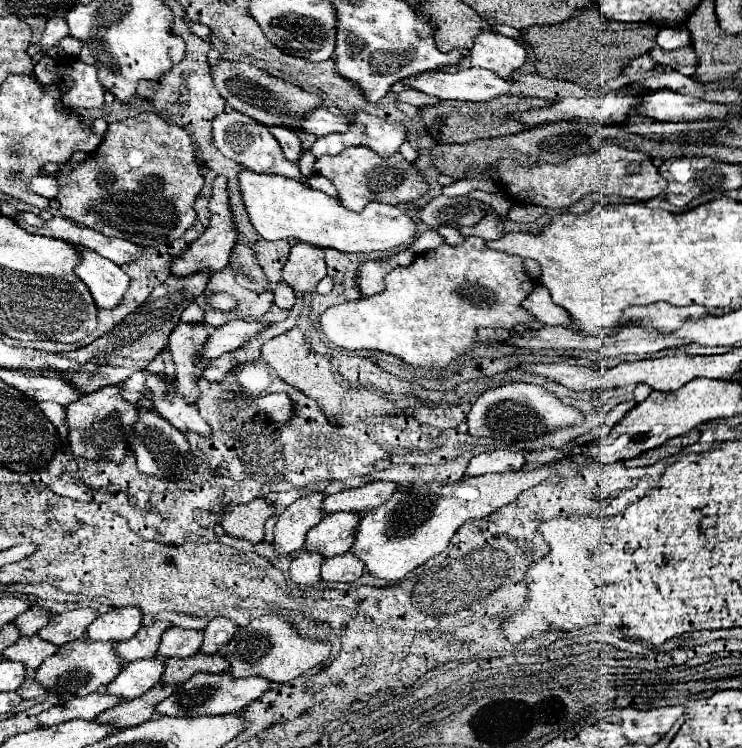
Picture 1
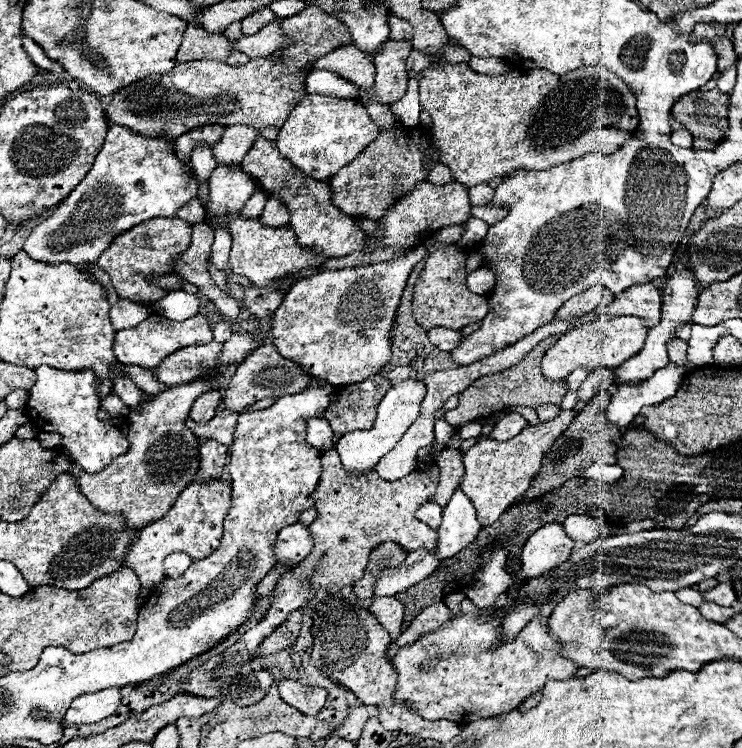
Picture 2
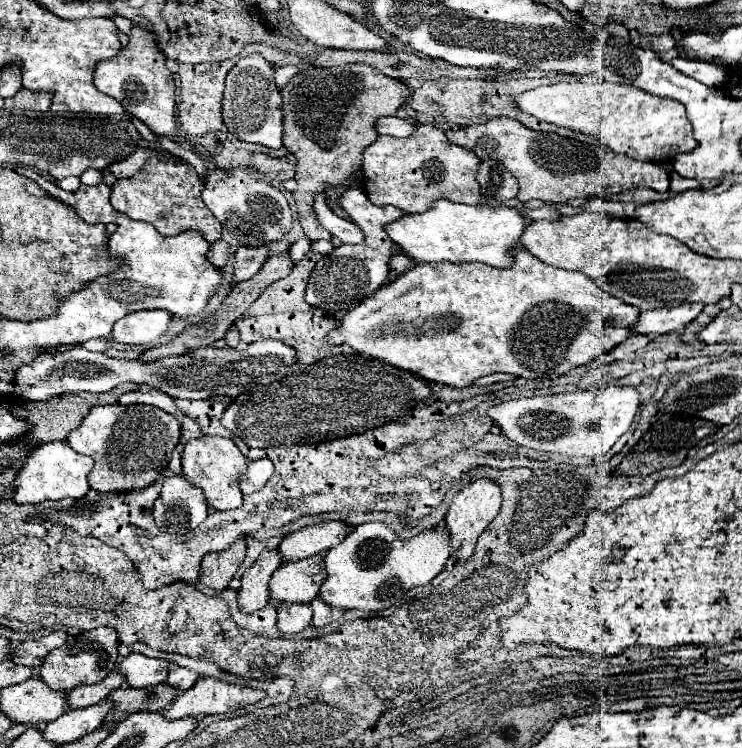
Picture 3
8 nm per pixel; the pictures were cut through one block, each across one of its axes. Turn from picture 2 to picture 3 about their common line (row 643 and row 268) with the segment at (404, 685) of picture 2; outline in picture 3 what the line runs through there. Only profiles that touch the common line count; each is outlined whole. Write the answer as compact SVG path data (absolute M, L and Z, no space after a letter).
M520 248L516 252L516 264L504 270L482 262L416 264L350 310L340 328L330 334L330 342L336 346L348 344L356 354L416 372L428 382L464 388L480 376L494 372L508 372L532 380L564 376L622 344L638 318L640 312L634 306L610 296L588 276L548 266Z

